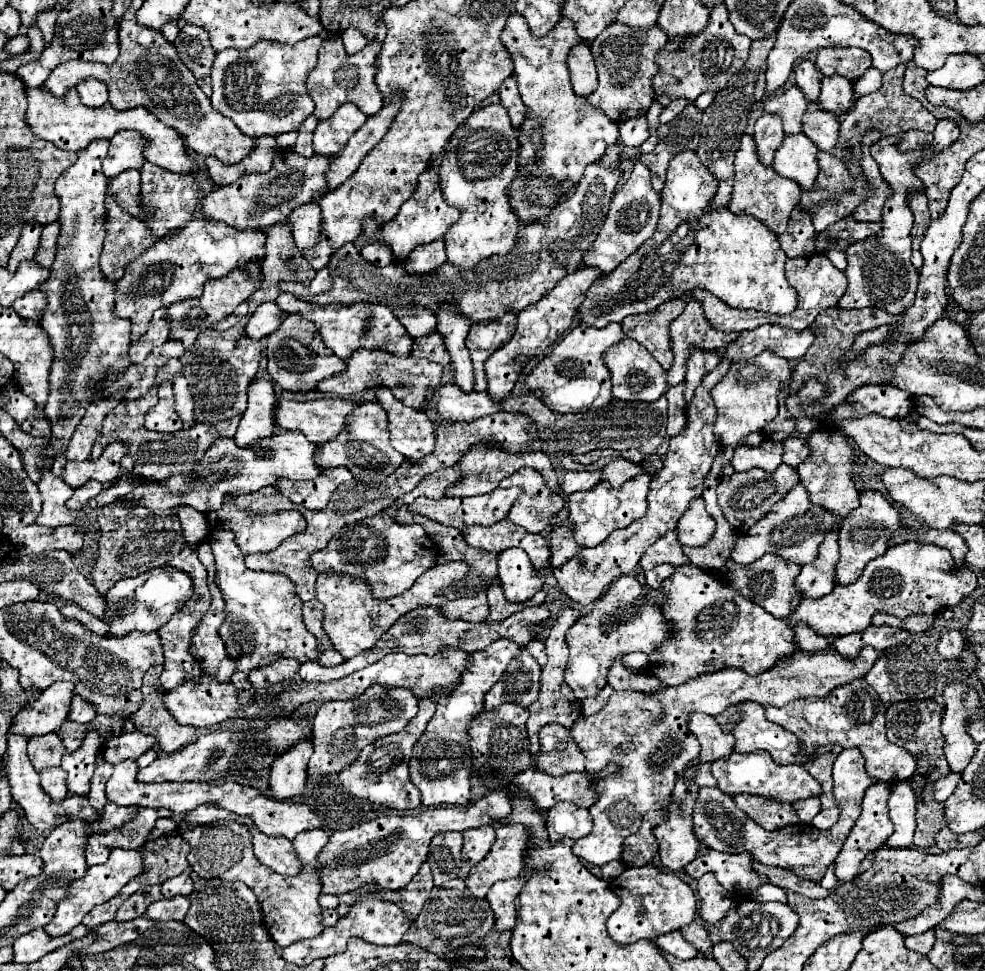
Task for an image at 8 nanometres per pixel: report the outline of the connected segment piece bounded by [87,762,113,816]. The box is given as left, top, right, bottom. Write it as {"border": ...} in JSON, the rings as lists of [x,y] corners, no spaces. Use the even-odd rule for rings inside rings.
{"border":[[[103,764],[103,766],[99,766],[97,770],[95,770],[95,774],[93,774],[93,778],[91,778],[91,790],[89,790],[89,794],[87,794],[87,800],[89,800],[89,804],[95,808],[95,812],[97,812],[97,816],[103,816],[103,808],[105,808],[105,804],[109,802],[107,800],[107,796],[105,796],[105,782],[107,782],[107,776],[111,774],[111,764]]]}

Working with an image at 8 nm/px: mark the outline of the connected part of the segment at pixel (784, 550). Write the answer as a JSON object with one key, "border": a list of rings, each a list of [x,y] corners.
{"border":[[[799,482],[783,500],[779,500],[779,504],[775,504],[775,508],[771,508],[771,512],[763,520],[759,520],[759,524],[755,524],[755,528],[739,536],[733,550],[733,560],[737,560],[739,564],[751,564],[763,554],[771,552],[799,566],[811,564],[819,554],[819,546],[825,540],[827,532],[831,532],[837,524],[841,524],[841,516],[811,504],[805,486]]]}

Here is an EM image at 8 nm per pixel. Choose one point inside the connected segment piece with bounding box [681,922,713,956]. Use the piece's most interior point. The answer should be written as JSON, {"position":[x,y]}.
{"position":[695,933]}

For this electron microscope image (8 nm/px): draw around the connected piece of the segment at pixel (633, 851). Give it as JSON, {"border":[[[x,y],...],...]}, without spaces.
{"border":[[[663,810],[645,814],[639,832],[629,836],[623,842],[623,856],[621,856],[621,860],[625,862],[625,866],[635,866],[635,868],[647,866],[653,860],[653,844],[655,844],[655,856],[659,854],[659,842],[653,836],[653,828],[657,824],[663,824],[663,822],[667,822],[667,814]]]}

